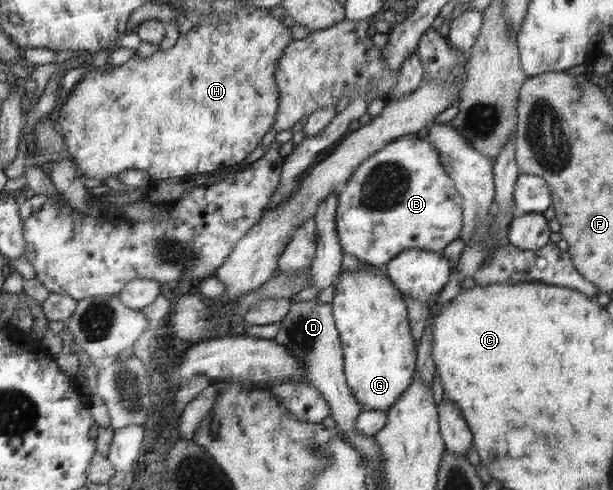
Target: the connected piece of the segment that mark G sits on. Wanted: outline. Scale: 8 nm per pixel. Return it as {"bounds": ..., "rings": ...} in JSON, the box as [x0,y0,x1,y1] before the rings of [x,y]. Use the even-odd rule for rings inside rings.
{"bounds":[331,267,415,410],"rings":[[[379,267],[377,272],[342,270],[334,287],[335,293],[331,305],[337,330],[340,331],[340,342],[344,344],[344,374],[347,376],[347,384],[352,388],[352,394],[356,396],[357,403],[360,403],[363,410],[391,409],[414,382],[413,374],[415,374],[415,344],[409,332],[407,306],[401,298],[401,292],[382,267]]]}

